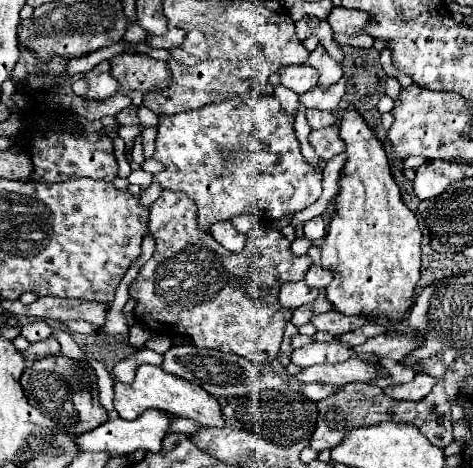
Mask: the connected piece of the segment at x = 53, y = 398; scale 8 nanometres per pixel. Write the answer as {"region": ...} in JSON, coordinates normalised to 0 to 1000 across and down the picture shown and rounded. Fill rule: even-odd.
{"region":[[[137,756],[91,761],[53,786],[44,799],[44,825],[53,850],[70,872],[78,872],[95,893],[121,902],[142,927],[180,927],[226,897],[222,872],[209,859],[209,825],[197,786],[175,769],[154,769]]]}

